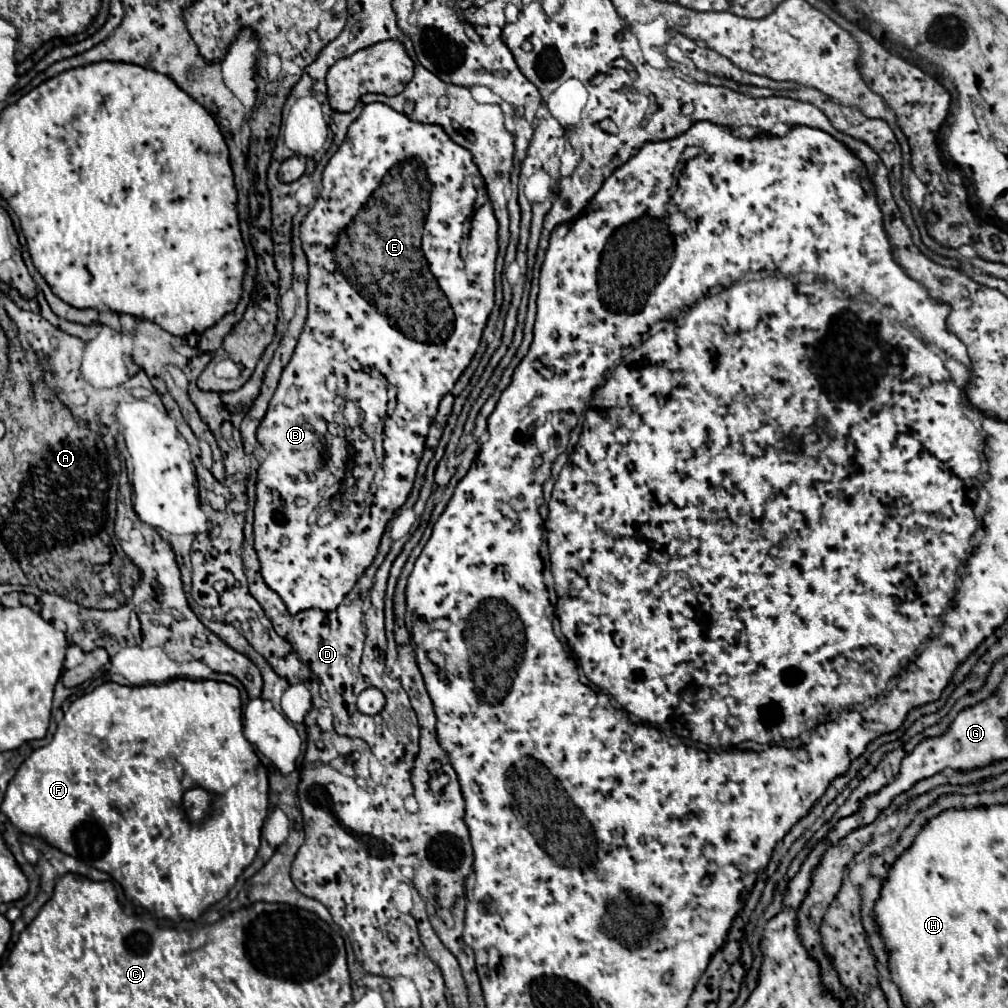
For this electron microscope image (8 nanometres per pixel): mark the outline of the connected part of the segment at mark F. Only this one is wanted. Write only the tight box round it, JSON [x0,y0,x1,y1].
[1,679,269,921]

